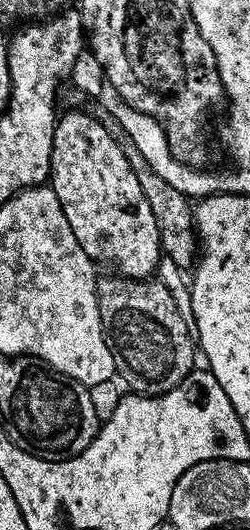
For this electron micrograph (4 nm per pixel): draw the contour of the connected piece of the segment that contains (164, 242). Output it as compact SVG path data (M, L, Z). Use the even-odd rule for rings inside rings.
M104 110L99 113L98 117L103 127L106 128L106 132L114 137L115 142L120 145L124 157L130 162L130 168L138 176L143 196L146 197L146 202L154 214L155 223L158 224L163 255L172 259L180 269L191 269L196 262L198 242L195 233L194 210L188 196L178 192L176 188L171 187L166 180L163 180L162 176L154 172L154 168L151 168L150 164L147 163L146 156L143 156L142 152L135 147L131 137L127 135L126 130L111 113Z

